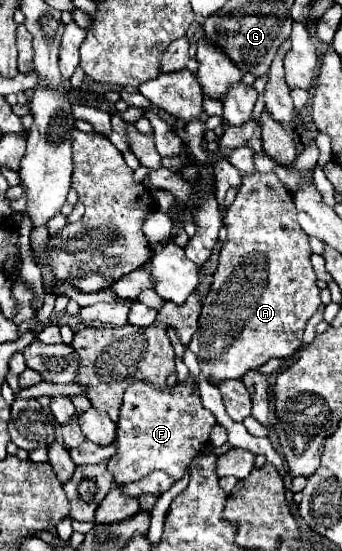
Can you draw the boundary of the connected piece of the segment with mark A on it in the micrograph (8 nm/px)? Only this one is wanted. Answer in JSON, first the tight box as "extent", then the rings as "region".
{"extent":[189,174,321,386],"region":[[[251,174],[251,176],[243,176],[243,184],[237,192],[237,198],[235,202],[231,204],[231,208],[227,210],[227,218],[225,218],[225,226],[227,226],[227,238],[225,238],[225,244],[223,244],[223,250],[219,254],[219,266],[217,266],[217,272],[215,272],[215,280],[211,284],[211,290],[209,294],[205,296],[203,300],[203,308],[201,308],[201,314],[199,314],[199,330],[197,334],[191,338],[189,342],[189,350],[193,350],[197,354],[197,360],[201,364],[201,372],[205,376],[211,378],[211,384],[215,386],[219,380],[227,380],[227,378],[241,378],[245,376],[245,372],[253,370],[253,368],[259,368],[263,366],[267,360],[271,358],[291,358],[299,348],[301,348],[301,338],[303,338],[303,330],[305,330],[305,324],[307,324],[307,318],[311,318],[311,314],[317,310],[317,306],[321,304],[321,298],[319,298],[319,288],[315,286],[315,272],[311,268],[311,246],[309,246],[309,236],[301,230],[299,222],[297,222],[297,208],[293,206],[293,198],[291,194],[283,188],[283,184],[277,180],[275,174]]]}

